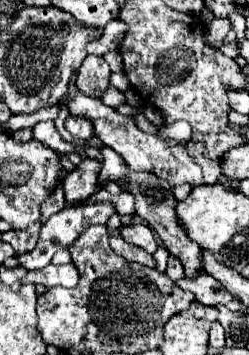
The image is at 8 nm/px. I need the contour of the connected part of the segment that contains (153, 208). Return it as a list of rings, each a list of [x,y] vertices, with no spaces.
[[[128,169],[128,193],[134,195],[134,207],[136,207],[136,215],[140,215],[142,219],[146,219],[150,223],[150,227],[156,231],[156,235],[160,237],[160,241],[166,245],[166,249],[170,251],[170,255],[178,257],[184,265],[186,275],[196,275],[202,269],[202,249],[198,243],[194,243],[186,229],[182,227],[182,223],[178,221],[176,215],[176,197],[172,193],[172,185],[166,179],[160,179],[158,175],[154,175],[152,171],[132,171]]]

